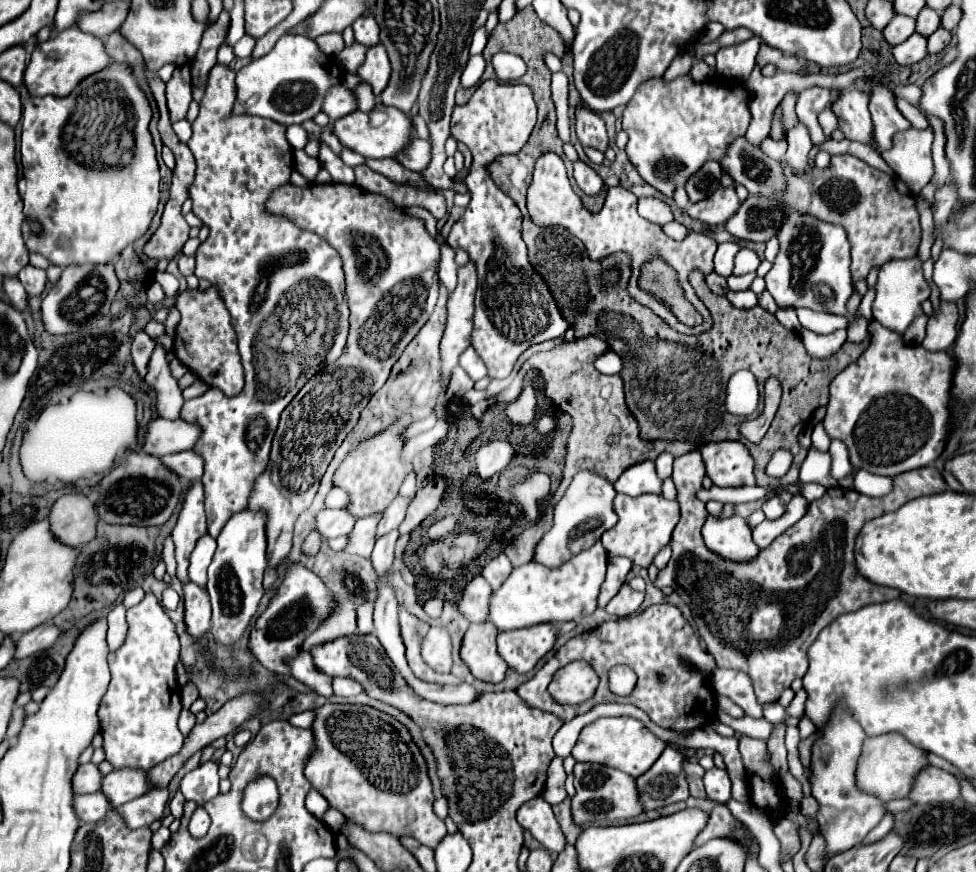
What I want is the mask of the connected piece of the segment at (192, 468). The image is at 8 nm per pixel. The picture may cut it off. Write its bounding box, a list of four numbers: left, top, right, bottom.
[162,450,204,482]

